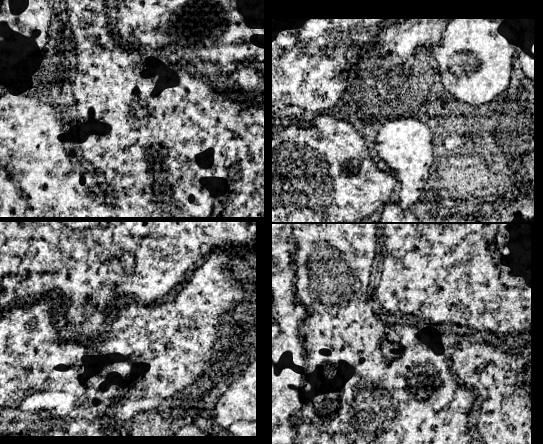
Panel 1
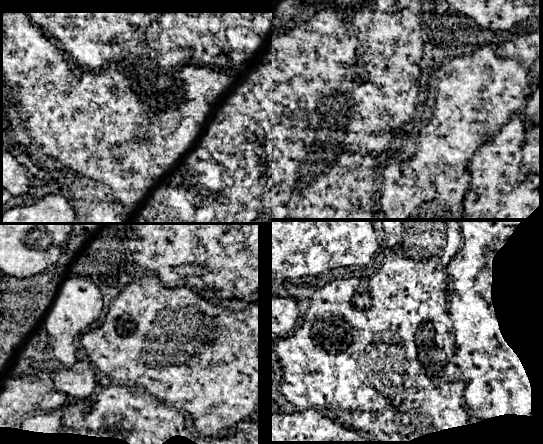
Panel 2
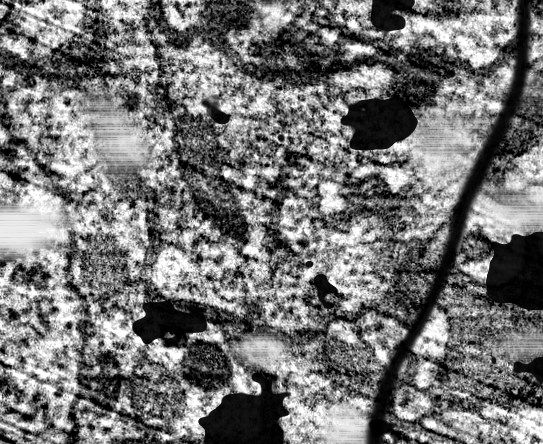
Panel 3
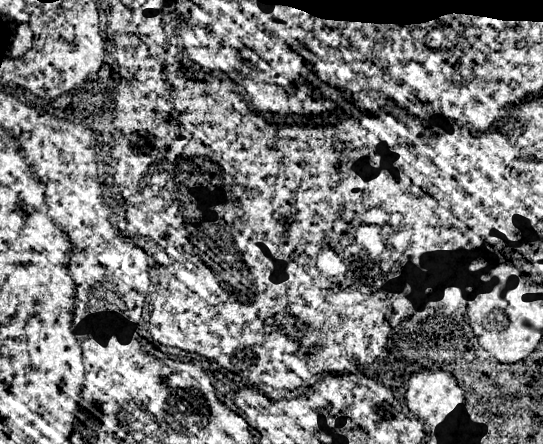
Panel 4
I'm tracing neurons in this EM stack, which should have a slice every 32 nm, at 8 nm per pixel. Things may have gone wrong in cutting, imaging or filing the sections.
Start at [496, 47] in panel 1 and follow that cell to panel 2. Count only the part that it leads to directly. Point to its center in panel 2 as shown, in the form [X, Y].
[26, 231]

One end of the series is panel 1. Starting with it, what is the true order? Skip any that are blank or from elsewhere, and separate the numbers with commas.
1, 2, 3, 4

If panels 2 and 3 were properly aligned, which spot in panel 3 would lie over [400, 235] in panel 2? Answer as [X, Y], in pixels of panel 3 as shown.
[127, 266]

